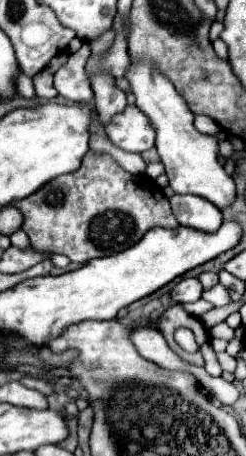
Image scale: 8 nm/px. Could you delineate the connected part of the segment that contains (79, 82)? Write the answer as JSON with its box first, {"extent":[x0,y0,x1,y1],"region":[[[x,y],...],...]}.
{"extent":[55,43,93,103],"region":[[[87,43],[81,45],[77,53],[69,57],[69,61],[55,73],[55,89],[61,97],[75,101],[75,103],[89,103],[93,101],[91,83],[85,75],[85,63],[91,55],[91,47]]]}

